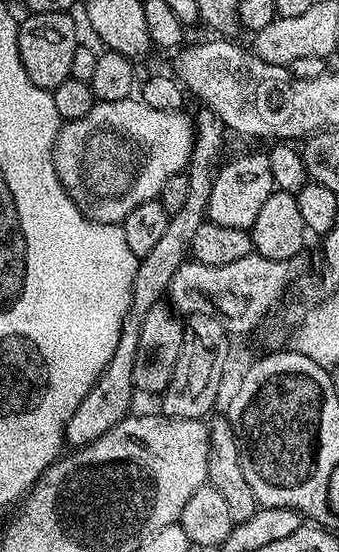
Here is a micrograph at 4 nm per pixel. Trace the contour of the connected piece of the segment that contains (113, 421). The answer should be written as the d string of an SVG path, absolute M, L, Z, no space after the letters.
M203 107L200 110L200 113L194 114L193 117L195 142L185 170L189 179L189 196L178 211L168 216L165 231L158 243L153 246L153 251L139 258L137 275L133 277L131 306L123 320L117 351L113 351L113 359L109 359L105 371L101 371L101 375L93 383L89 395L81 399L77 411L73 411L73 415L67 420L65 441L68 446L78 447L93 443L93 439L105 435L109 427L121 423L132 412L131 400L137 397L133 383L133 363L137 359L137 343L141 340L141 327L145 324L145 315L168 296L173 275L177 275L184 261L188 260L193 235L197 227L201 227L201 223L207 220L209 191L213 191L217 166L220 164L219 156L223 153L223 133L225 134L223 121L212 109Z

